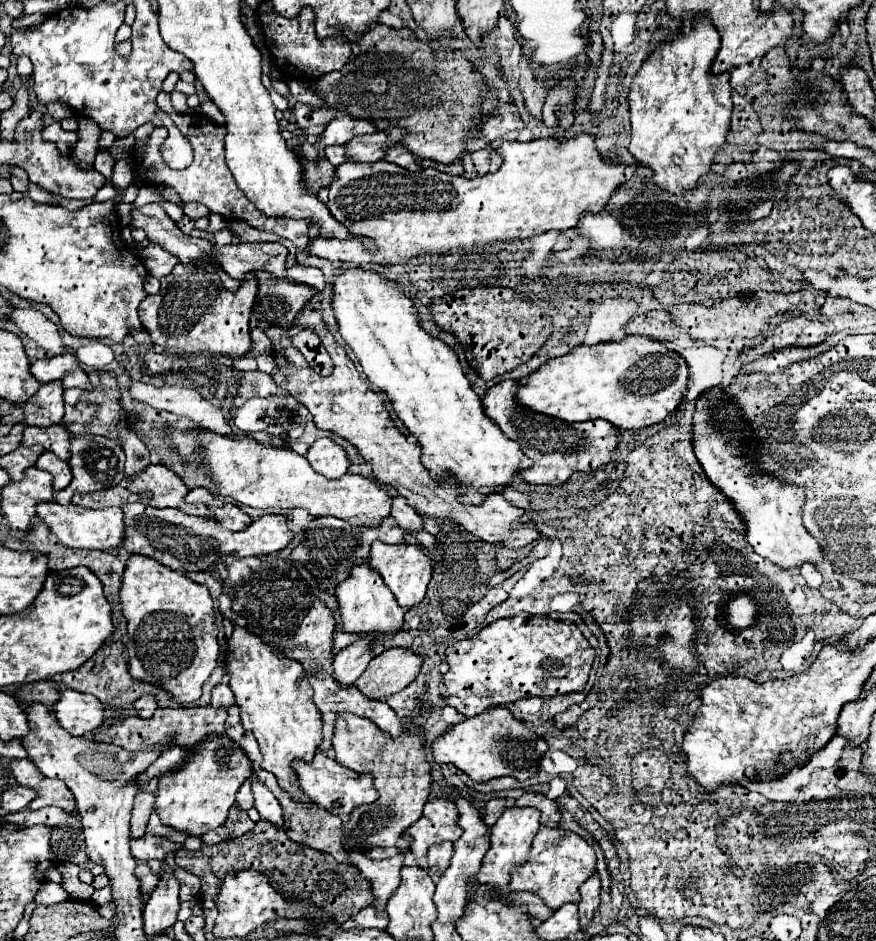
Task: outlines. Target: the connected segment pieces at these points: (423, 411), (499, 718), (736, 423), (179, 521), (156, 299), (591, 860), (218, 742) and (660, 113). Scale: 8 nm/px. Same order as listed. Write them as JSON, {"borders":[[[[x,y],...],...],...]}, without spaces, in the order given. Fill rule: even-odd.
{"borders":[[[[354,266],[340,268],[338,278],[332,286],[332,310],[340,328],[340,336],[354,350],[368,380],[390,398],[398,418],[418,438],[422,446],[424,466],[430,470],[432,478],[438,480],[438,476],[444,472],[454,474],[468,486],[466,494],[462,494],[458,500],[464,504],[480,504],[486,494],[502,490],[514,474],[518,474],[522,468],[532,466],[532,460],[520,450],[520,446],[508,440],[500,428],[484,414],[482,400],[466,380],[456,352],[446,342],[434,338],[422,328],[414,302],[400,290],[396,282],[384,280],[374,270]]],[[[492,706],[484,714],[466,718],[450,726],[442,736],[432,742],[432,756],[436,762],[454,764],[466,772],[474,782],[486,782],[490,778],[514,776],[526,780],[538,772],[538,762],[544,756],[548,744],[534,730],[526,728],[520,720],[514,720],[508,708]],[[514,722],[516,722],[516,746],[514,746]]],[[[712,388],[712,392],[704,392],[700,396],[694,412],[696,458],[702,464],[708,480],[718,486],[742,514],[746,524],[746,538],[756,554],[766,556],[780,568],[798,568],[804,562],[820,564],[822,548],[802,524],[800,508],[804,504],[804,490],[756,472],[750,466],[752,458],[748,456],[748,452],[744,452],[748,434],[750,428],[742,424],[742,416],[736,404],[728,400],[722,390]]],[[[124,504],[124,538],[122,546],[134,554],[144,554],[176,572],[192,570],[210,570],[210,566],[220,560],[220,556],[268,556],[282,550],[290,540],[292,532],[288,530],[286,516],[268,514],[254,520],[242,532],[224,530],[216,520],[202,516],[188,516],[176,508],[154,508],[144,504]]],[[[176,264],[168,276],[160,278],[160,284],[160,292],[156,296],[146,296],[138,308],[140,322],[150,334],[154,346],[164,352],[168,348],[176,348],[180,358],[192,358],[194,372],[206,374],[214,380],[220,376],[214,368],[214,362],[220,356],[242,358],[254,348],[248,322],[258,282],[252,274],[242,282],[238,292],[228,292],[216,274],[200,266]]],[[[540,826],[538,834],[534,838],[528,862],[512,872],[512,880],[506,888],[506,892],[520,892],[520,890],[532,892],[548,908],[558,910],[562,904],[568,904],[568,902],[578,904],[580,902],[578,888],[594,872],[596,872],[596,854],[584,838],[580,838],[578,834],[574,834],[570,830]]],[[[214,736],[204,744],[200,742],[194,748],[194,756],[182,768],[178,768],[176,772],[168,772],[160,778],[154,810],[158,812],[164,826],[174,828],[176,832],[186,832],[188,836],[202,836],[208,830],[224,826],[228,810],[234,806],[234,796],[248,778],[250,778],[250,762],[244,750],[238,748],[228,736]]],[[[698,18],[692,22],[692,32],[680,34],[666,46],[660,46],[638,70],[628,94],[630,100],[630,122],[632,122],[632,142],[630,154],[634,160],[652,170],[652,182],[664,192],[674,196],[696,190],[702,176],[706,176],[714,164],[716,152],[724,146],[728,138],[728,126],[732,116],[732,88],[728,84],[730,74],[720,76],[710,74],[712,60],[720,48],[720,36],[710,20]]]]}

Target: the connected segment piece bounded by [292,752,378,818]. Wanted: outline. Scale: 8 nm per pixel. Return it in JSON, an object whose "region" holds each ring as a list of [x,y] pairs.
{"region":[[[316,752],[314,760],[312,762],[304,762],[304,760],[294,760],[292,762],[292,768],[298,776],[298,784],[300,784],[300,790],[312,800],[316,802],[318,806],[322,806],[324,810],[340,816],[340,818],[346,818],[356,806],[360,804],[370,804],[378,798],[378,792],[374,790],[372,786],[372,776],[366,774],[366,776],[358,776],[356,772],[340,766],[336,760],[324,756],[322,752]]]}

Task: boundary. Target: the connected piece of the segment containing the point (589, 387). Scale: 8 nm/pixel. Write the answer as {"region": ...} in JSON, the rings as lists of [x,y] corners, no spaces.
{"region":[[[626,336],[618,342],[604,342],[594,346],[576,346],[568,354],[548,360],[536,372],[530,374],[526,384],[520,386],[516,398],[522,406],[534,412],[542,412],[566,422],[584,422],[601,418],[608,420],[618,430],[644,428],[662,422],[666,416],[674,414],[688,386],[688,368],[678,352],[668,350],[662,342],[648,336]]]}

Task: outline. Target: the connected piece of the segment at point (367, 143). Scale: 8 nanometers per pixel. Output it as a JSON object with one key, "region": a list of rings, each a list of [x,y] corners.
{"region":[[[392,128],[374,134],[362,134],[352,138],[344,150],[348,152],[348,160],[352,162],[378,162],[384,158],[384,150],[398,144],[404,138],[406,130]]]}

